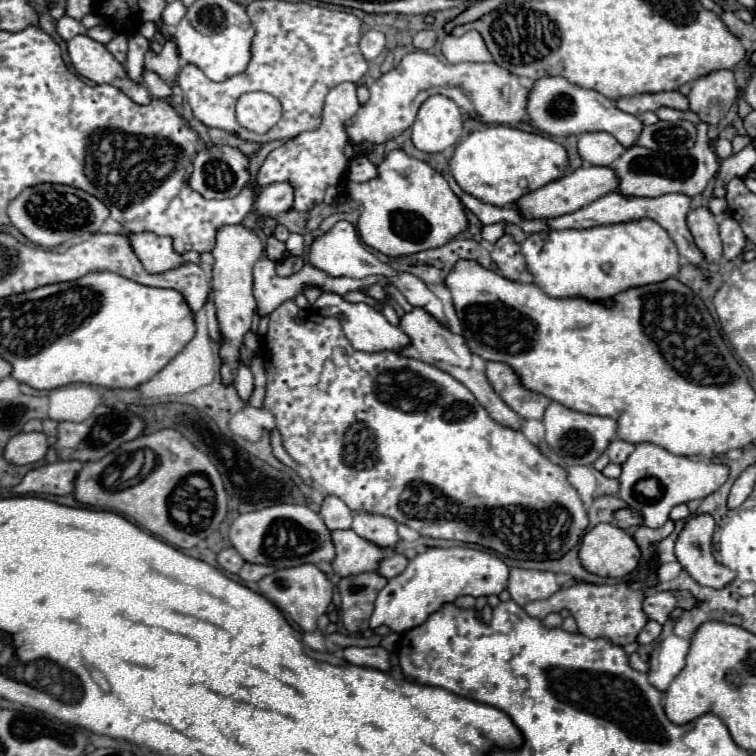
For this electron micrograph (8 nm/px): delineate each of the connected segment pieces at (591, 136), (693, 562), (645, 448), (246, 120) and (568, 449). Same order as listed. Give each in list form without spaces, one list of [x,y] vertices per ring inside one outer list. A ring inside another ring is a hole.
[[[604,131],[582,133],[578,137],[578,153],[590,165],[604,165],[604,167],[608,167],[624,151],[626,149],[610,133],[604,133]]]
[[[708,513],[688,519],[676,539],[676,559],[688,571],[688,575],[706,587],[720,589],[728,585],[736,575],[728,567],[716,563],[712,555],[714,519]]]
[[[640,443],[640,445],[636,445],[636,449],[628,457],[628,461],[622,465],[618,495],[626,501],[626,505],[630,505],[642,513],[644,525],[656,529],[668,521],[672,507],[676,507],[680,503],[688,503],[692,499],[704,499],[704,497],[712,495],[716,489],[720,489],[726,483],[728,473],[730,473],[728,465],[704,463],[704,461],[692,459],[692,457],[678,457],[658,445]],[[646,479],[654,479],[654,491],[642,489]]]
[[[242,95],[236,105],[236,119],[254,133],[266,133],[282,117],[282,105],[274,95]]]
[[[550,403],[542,423],[546,427],[546,443],[566,461],[566,465],[592,465],[616,437],[614,419],[578,413],[560,403]]]

